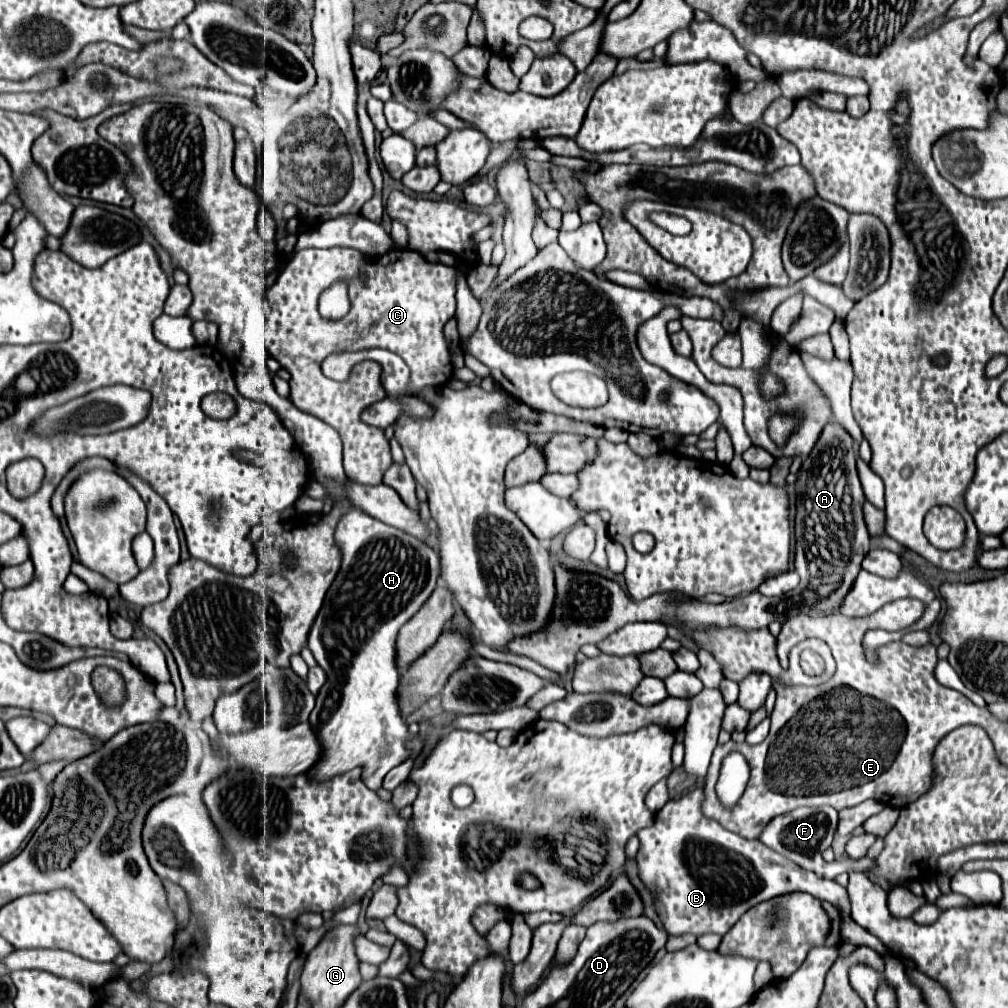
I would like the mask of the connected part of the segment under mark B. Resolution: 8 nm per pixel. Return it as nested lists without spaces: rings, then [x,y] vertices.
[[[701,788],[691,790],[679,800],[669,800],[657,812],[655,824],[651,828],[637,832],[637,838],[641,842],[641,848],[635,858],[639,868],[639,878],[651,890],[657,916],[663,922],[663,928],[671,936],[681,936],[681,934],[701,936],[707,932],[723,936],[751,906],[787,892],[809,892],[819,900],[831,902],[845,916],[849,916],[849,896],[843,886],[803,870],[783,854],[767,848],[761,840],[743,840],[737,834],[725,830],[717,820],[711,820],[701,812],[701,804],[703,804],[703,790]]]

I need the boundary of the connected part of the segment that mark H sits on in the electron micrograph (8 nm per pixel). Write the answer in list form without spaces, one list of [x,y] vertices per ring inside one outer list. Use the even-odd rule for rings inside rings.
[[[359,508],[349,510],[341,518],[335,538],[343,552],[343,564],[307,638],[317,664],[327,672],[327,682],[319,690],[315,708],[309,716],[311,730],[321,744],[321,758],[307,770],[307,774],[311,774],[311,780],[315,778],[313,782],[327,782],[337,774],[363,766],[363,782],[371,790],[379,790],[385,774],[407,758],[405,742],[409,740],[409,732],[395,698],[399,684],[399,670],[395,666],[397,632],[431,596],[439,578],[439,556],[419,538],[387,526]]]

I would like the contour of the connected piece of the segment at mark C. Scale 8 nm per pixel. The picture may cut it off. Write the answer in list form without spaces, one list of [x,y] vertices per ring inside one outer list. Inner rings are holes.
[[[305,248],[295,254],[295,258],[287,264],[287,268],[279,274],[273,288],[267,290],[267,326],[273,332],[275,340],[279,340],[279,350],[273,354],[275,360],[291,372],[291,402],[319,420],[333,426],[341,440],[343,440],[343,466],[349,480],[359,484],[381,484],[383,474],[391,466],[391,450],[389,442],[383,436],[381,428],[363,424],[359,414],[369,404],[383,400],[383,388],[347,388],[345,382],[335,382],[323,376],[321,362],[333,352],[353,352],[365,348],[385,348],[401,358],[405,358],[407,366],[411,368],[411,388],[421,390],[425,386],[443,386],[453,372],[449,348],[443,336],[443,326],[447,320],[455,316],[455,284],[457,284],[457,270],[455,266],[443,264],[429,264],[421,254],[407,250],[407,248],[393,248],[393,252],[375,258],[369,262],[361,256],[355,248]],[[361,268],[367,272],[367,280],[361,282]],[[335,280],[349,280],[349,300],[351,310],[341,320],[327,320],[317,312],[317,300],[321,292],[331,286]]]

